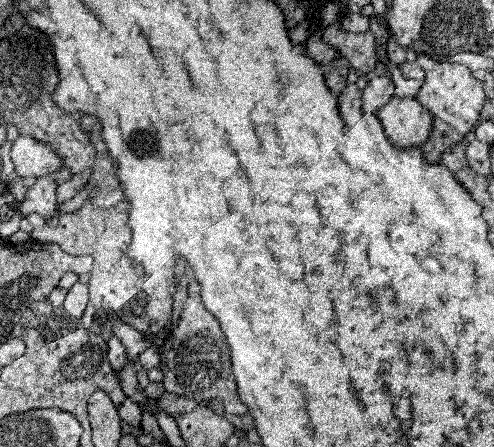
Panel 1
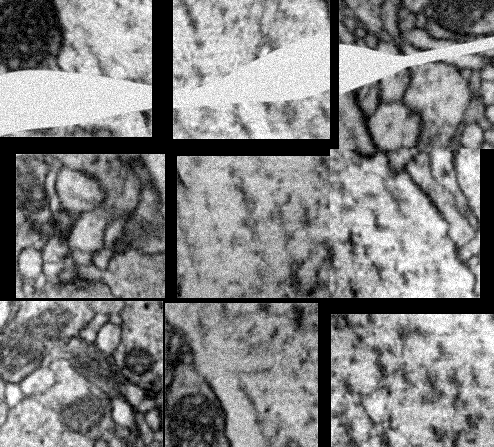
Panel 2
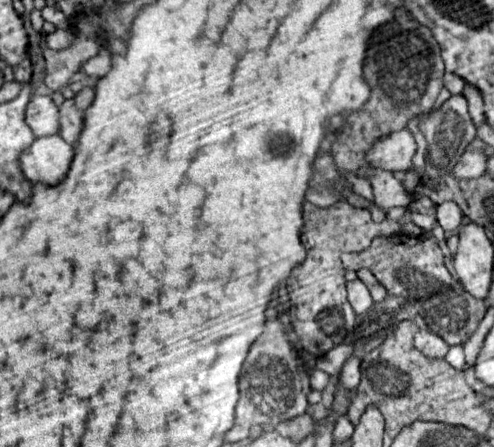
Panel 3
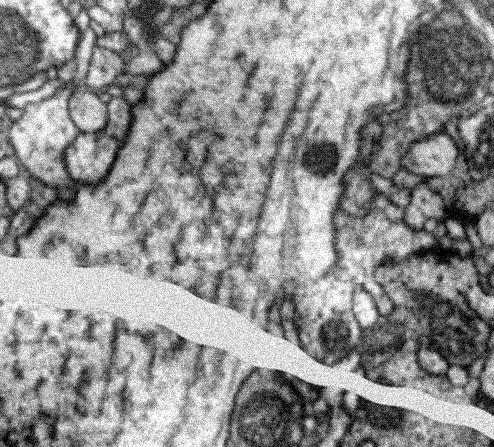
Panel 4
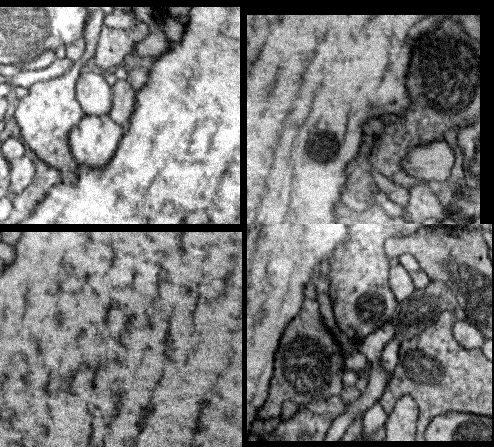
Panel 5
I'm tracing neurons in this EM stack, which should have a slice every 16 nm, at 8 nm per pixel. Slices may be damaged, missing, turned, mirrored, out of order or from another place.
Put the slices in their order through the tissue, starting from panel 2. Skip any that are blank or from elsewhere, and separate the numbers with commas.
2, 3, 1, 5, 4

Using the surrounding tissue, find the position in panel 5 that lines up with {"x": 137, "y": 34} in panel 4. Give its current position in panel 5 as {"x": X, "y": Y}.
{"x": 147, "y": 14}

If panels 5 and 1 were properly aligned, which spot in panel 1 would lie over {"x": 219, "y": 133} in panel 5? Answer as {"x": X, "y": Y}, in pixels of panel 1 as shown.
{"x": 252, "y": 138}

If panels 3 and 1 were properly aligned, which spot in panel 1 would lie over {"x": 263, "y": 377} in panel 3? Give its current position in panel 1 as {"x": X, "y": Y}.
{"x": 205, "y": 352}

